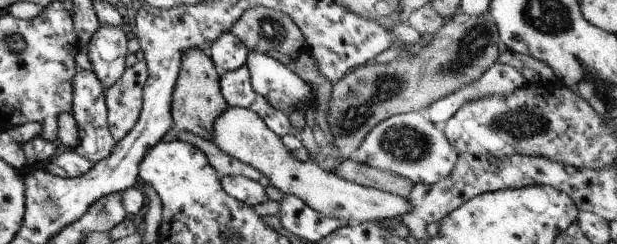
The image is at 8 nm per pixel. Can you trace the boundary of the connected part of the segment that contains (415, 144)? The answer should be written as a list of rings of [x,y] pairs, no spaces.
[[[412,111],[391,116],[378,123],[362,139],[357,148],[355,162],[400,175],[412,185],[432,185],[452,173],[458,154],[451,150],[451,145],[442,131],[436,129],[423,112]]]

